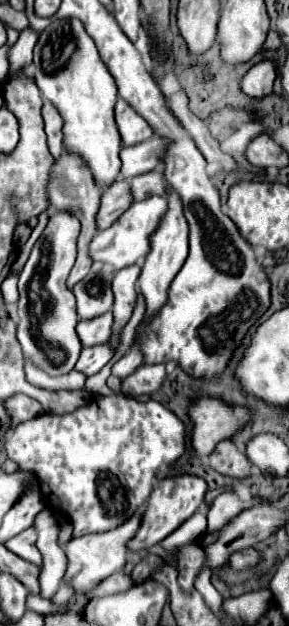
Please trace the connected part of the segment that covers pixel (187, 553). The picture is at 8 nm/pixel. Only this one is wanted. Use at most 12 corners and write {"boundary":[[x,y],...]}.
{"boundary":[[197,545],[179,549],[179,585],[191,591],[197,571],[207,567]]}

